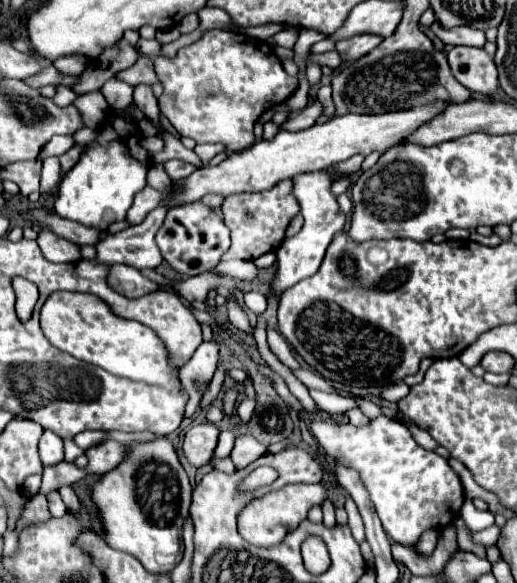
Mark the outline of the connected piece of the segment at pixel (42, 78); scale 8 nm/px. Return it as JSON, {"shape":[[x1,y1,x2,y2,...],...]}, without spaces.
{"shape":[[42,65,42,71,38,71,38,75,34,75,34,79,24,79,24,83,28,83,34,89,38,89,42,85,66,85,66,87,70,87,74,81,76,81,76,77,60,75,54,65]]}

